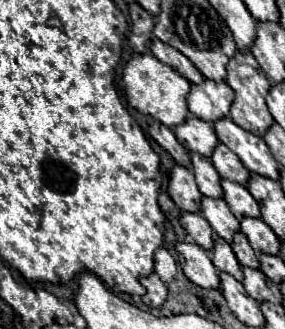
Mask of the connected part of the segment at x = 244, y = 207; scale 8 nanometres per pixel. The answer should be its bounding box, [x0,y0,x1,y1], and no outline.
[220,180,260,220]

